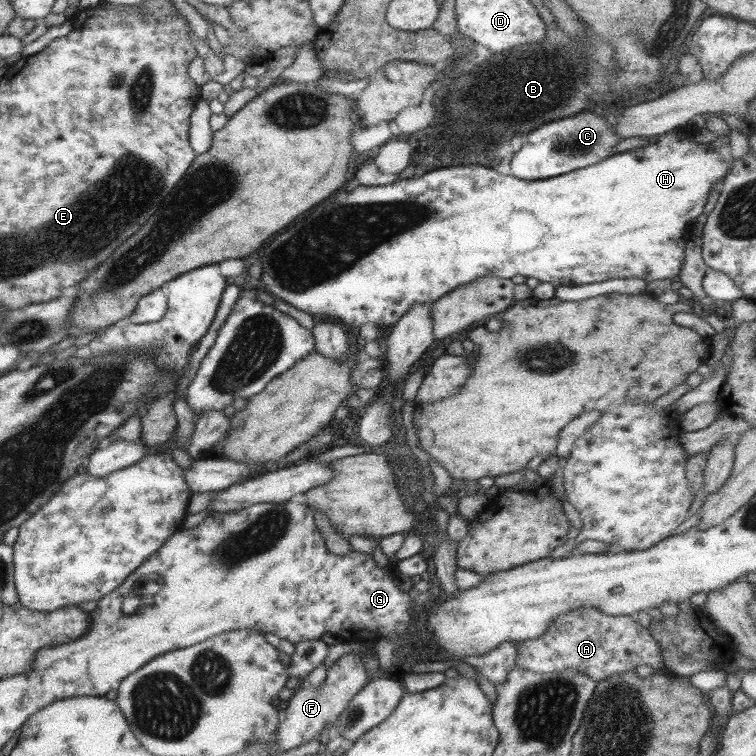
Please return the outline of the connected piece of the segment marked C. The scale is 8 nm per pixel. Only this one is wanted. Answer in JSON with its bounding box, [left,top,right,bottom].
[510,109,618,181]

